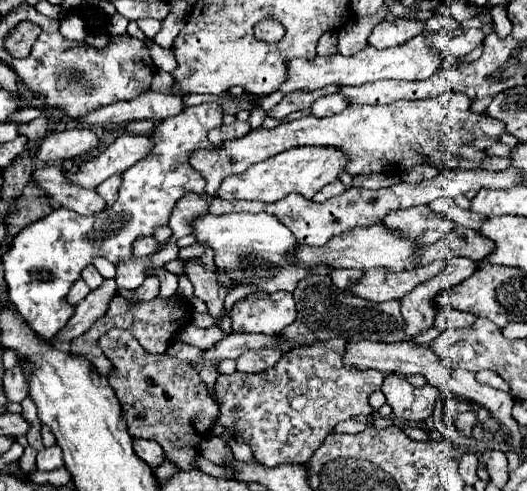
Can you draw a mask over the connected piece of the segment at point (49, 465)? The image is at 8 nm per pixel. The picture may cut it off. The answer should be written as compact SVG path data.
M59 445L45 447L37 453L37 471L53 471L59 469L61 465L63 465L63 457Z

